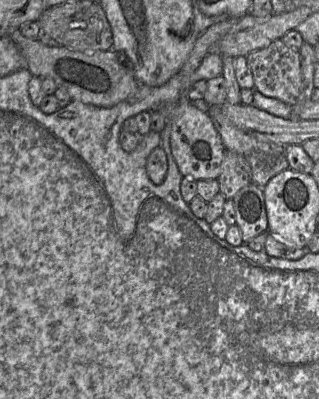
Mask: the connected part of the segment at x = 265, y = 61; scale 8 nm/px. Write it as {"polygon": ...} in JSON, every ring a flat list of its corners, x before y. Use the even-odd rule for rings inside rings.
{"polygon":[[282,39,247,55,254,87,266,97,295,106,302,88,300,52,288,47]]}

